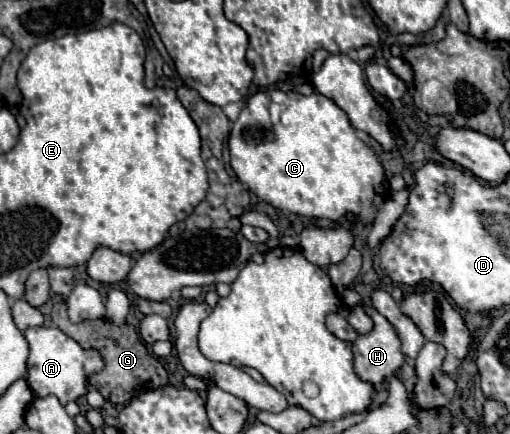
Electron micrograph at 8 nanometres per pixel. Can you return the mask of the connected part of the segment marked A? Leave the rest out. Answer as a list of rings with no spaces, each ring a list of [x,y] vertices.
[[[32,327],[26,329],[26,341],[30,345],[28,357],[28,385],[38,397],[56,395],[62,405],[78,401],[86,395],[88,379],[104,369],[104,357],[98,349],[84,349],[78,341],[62,333],[58,327]]]

